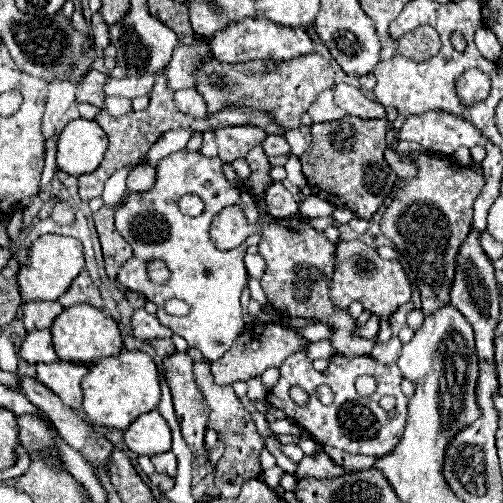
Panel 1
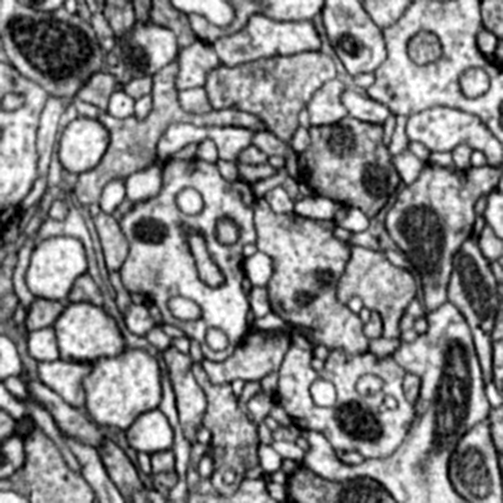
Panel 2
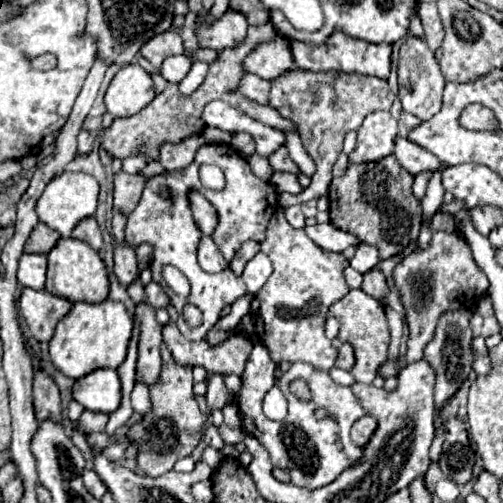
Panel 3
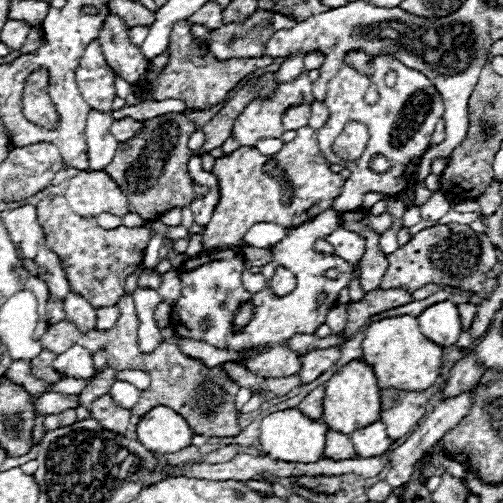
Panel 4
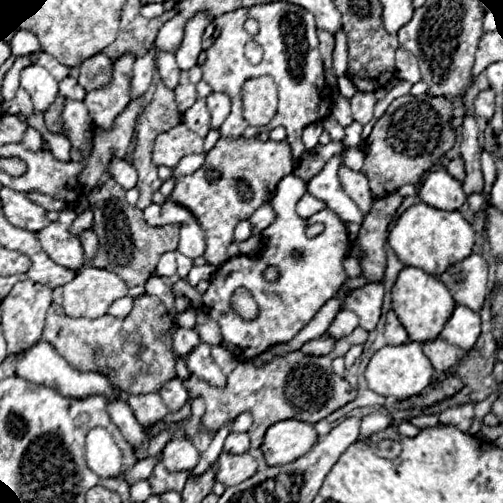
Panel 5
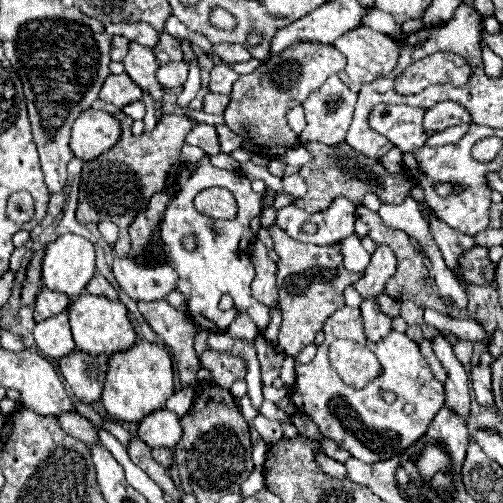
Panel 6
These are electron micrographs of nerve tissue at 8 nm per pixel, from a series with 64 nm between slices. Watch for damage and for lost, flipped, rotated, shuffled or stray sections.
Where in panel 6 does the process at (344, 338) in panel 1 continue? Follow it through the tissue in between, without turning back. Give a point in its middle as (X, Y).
(311, 284)

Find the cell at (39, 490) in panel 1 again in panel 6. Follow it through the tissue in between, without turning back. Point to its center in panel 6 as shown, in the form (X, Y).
(52, 491)

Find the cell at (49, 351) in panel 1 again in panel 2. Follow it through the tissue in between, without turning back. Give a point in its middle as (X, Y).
(42, 344)

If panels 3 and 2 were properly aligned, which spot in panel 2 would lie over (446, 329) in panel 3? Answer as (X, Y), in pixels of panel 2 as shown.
(458, 262)

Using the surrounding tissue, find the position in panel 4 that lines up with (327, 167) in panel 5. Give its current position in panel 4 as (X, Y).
(363, 231)

